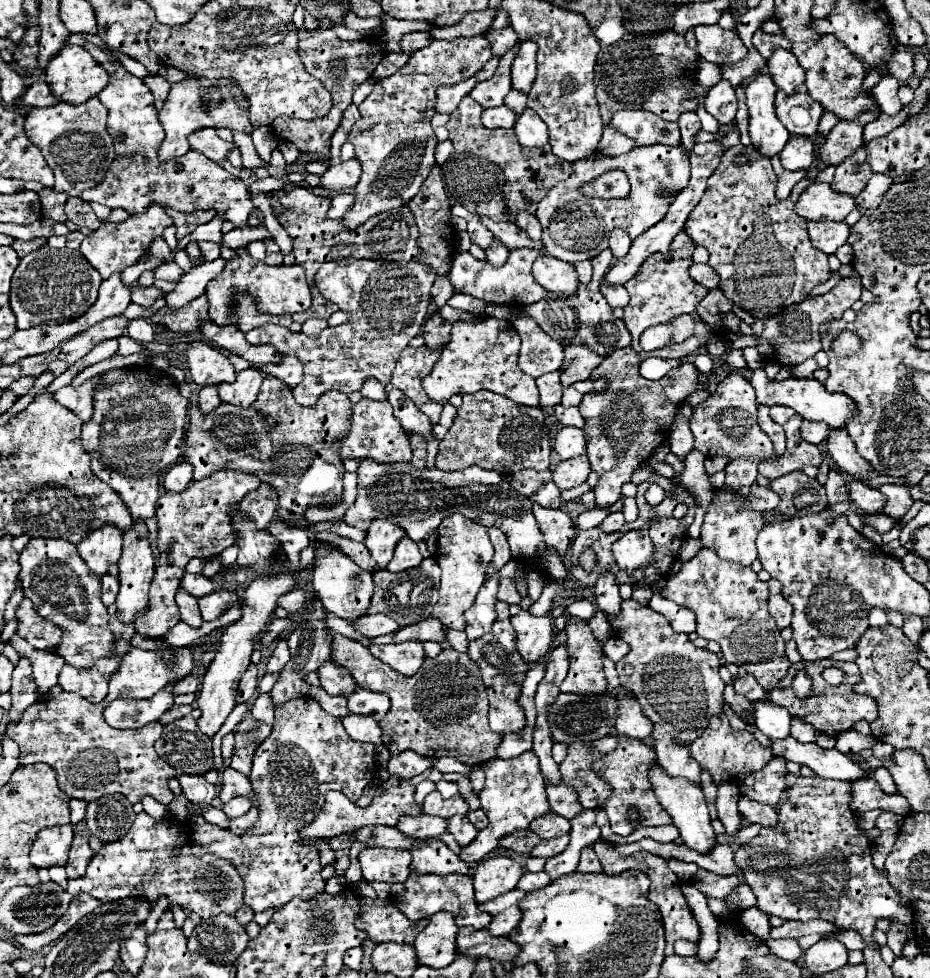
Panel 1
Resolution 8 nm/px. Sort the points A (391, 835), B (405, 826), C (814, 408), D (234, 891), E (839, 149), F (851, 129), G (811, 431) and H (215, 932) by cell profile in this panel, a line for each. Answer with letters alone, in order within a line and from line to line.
A
B
C
D
E F
G
H

